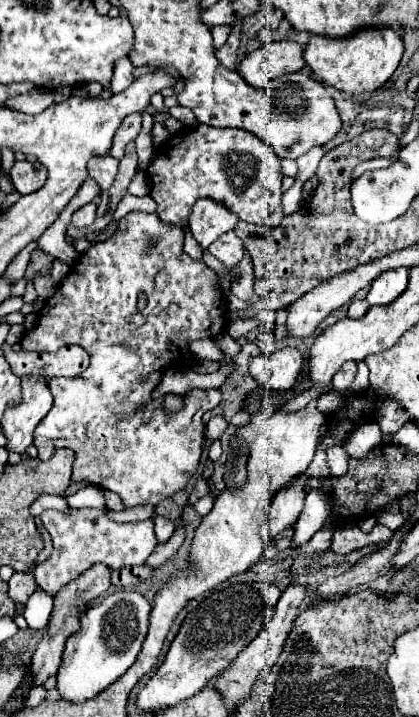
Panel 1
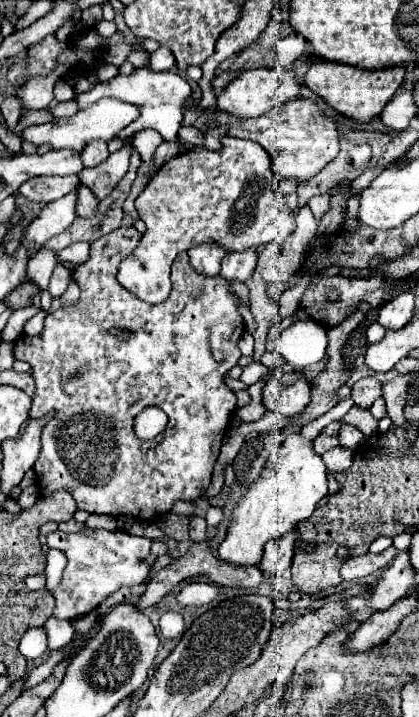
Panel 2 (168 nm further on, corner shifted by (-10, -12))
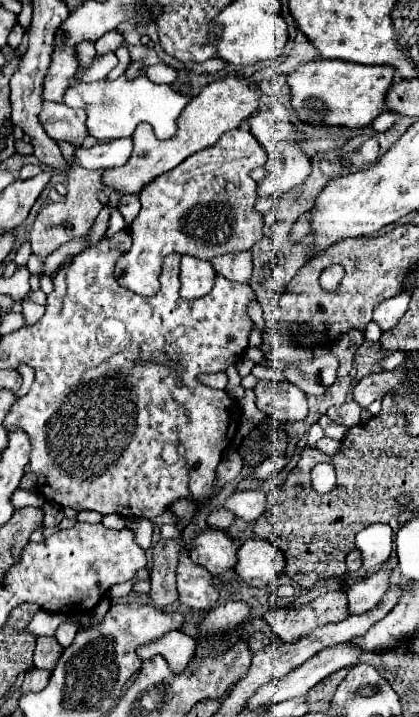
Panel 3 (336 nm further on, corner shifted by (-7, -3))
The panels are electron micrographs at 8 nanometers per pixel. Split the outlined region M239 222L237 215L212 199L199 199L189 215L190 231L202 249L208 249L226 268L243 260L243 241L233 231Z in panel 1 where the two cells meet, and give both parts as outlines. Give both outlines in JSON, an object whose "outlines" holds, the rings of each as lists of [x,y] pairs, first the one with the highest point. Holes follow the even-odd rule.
{"outlines":[[[[199,199],[192,205],[189,215],[190,231],[202,249],[209,248],[216,237],[233,231],[239,222],[237,215],[212,199]]],[[[234,231],[225,232],[224,235],[216,237],[207,249],[229,269],[243,260],[245,252],[243,241]]]]}

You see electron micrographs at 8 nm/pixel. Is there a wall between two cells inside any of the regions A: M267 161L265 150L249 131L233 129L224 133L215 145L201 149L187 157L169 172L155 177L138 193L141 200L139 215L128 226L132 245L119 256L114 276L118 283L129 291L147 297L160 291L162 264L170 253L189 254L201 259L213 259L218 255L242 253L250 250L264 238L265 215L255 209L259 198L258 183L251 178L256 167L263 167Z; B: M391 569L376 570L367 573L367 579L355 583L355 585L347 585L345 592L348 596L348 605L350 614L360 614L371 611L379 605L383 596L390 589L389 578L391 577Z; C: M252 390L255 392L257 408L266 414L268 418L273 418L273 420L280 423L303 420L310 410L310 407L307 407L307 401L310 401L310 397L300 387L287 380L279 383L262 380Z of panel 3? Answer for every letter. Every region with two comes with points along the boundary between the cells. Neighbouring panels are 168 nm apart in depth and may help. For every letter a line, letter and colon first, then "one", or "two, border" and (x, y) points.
A: one
B: one
C: one

